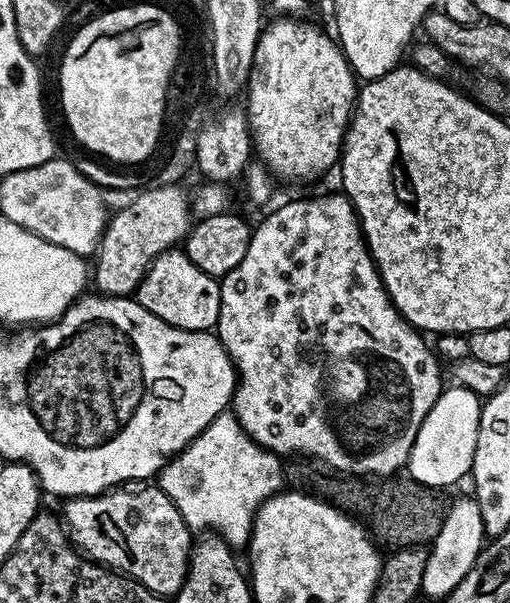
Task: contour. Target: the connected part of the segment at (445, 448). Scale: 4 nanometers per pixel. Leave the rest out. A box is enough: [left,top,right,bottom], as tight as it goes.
[409,388,481,491]

